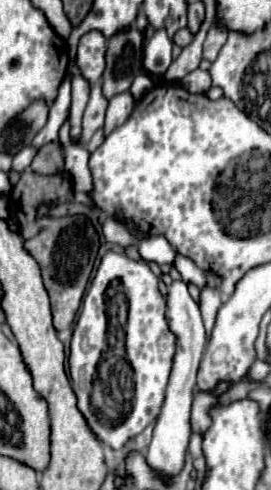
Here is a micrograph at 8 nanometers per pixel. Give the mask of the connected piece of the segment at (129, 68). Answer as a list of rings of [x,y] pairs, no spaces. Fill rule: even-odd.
[[[136,26],[108,40],[106,70],[102,74],[102,94],[108,100],[126,92],[136,74],[142,72],[142,44],[144,36]]]

